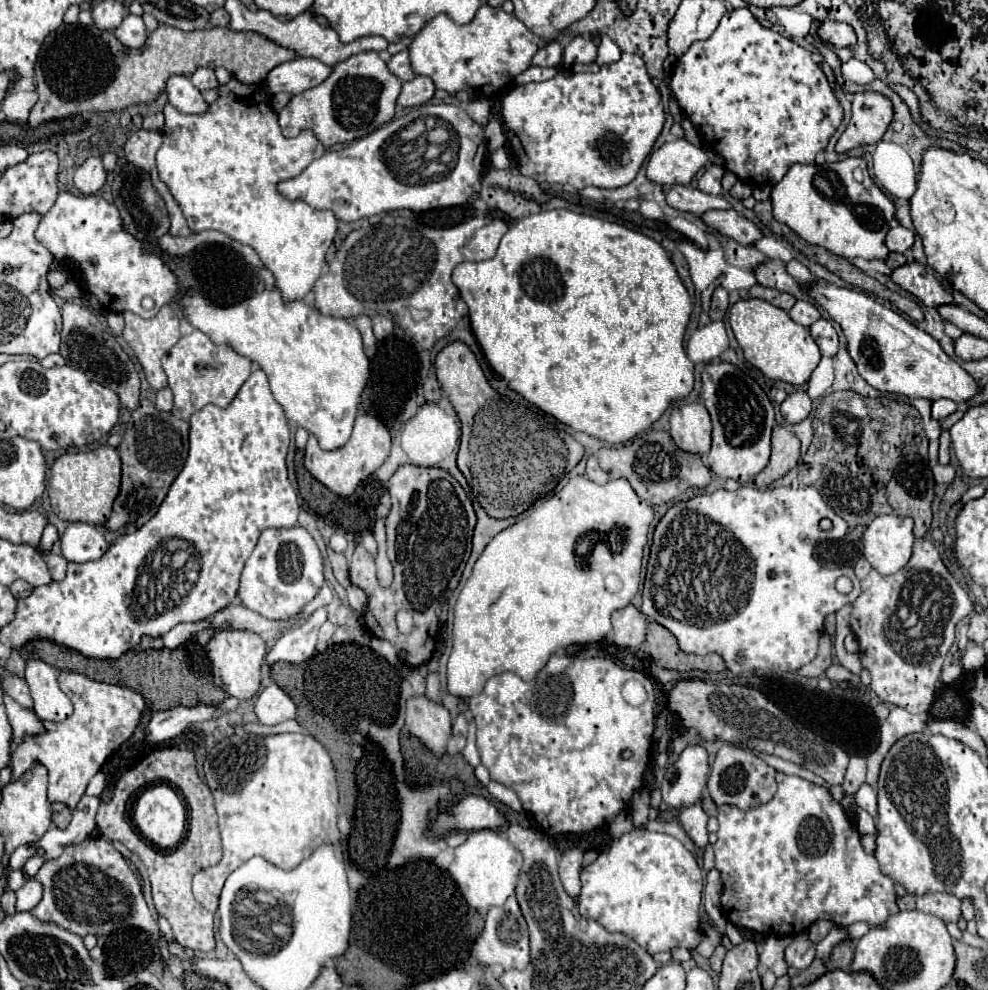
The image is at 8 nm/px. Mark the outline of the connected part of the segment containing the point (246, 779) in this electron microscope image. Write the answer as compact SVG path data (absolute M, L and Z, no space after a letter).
M235 733L209 751L205 759L205 779L215 797L219 831L223 839L223 859L219 861L219 865L195 873L193 893L197 901L211 913L217 911L219 893L225 879L253 855L261 855L281 869L293 869L319 845L339 841L335 767L327 749L309 733L279 733L267 737L253 733Z

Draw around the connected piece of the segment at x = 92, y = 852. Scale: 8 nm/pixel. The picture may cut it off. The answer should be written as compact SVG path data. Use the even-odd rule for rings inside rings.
M89 837L79 845L69 845L59 859L47 861L39 873L33 877L43 883L43 899L31 909L31 913L41 921L55 921L57 925L65 927L71 933L77 933L81 937L93 933L103 935L111 933L113 925L125 925L125 927L139 927L149 933L159 931L159 925L153 921L147 903L141 893L141 883L137 875L131 871L127 859L113 847L111 841L103 841L103 837Z

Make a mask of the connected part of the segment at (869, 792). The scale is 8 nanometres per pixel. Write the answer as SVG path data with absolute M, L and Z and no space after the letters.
M867 783L861 785L861 789L855 793L855 801L861 809L865 809L871 817L877 817L877 793L873 787L869 787Z

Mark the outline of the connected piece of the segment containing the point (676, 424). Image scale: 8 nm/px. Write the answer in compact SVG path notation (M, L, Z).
M675 403L671 409L671 437L689 453L707 453L711 447L711 419L701 403Z

